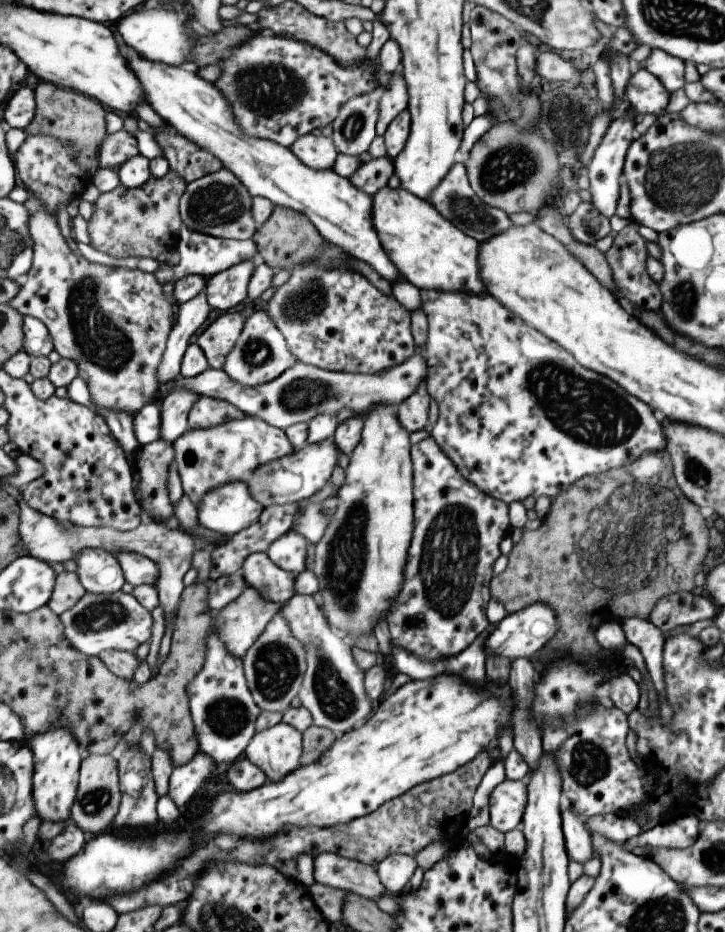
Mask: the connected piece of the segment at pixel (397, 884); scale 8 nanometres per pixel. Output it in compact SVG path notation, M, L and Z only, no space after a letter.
M403 853L386 855L378 862L376 875L386 894L395 897L406 890L416 866L413 857Z

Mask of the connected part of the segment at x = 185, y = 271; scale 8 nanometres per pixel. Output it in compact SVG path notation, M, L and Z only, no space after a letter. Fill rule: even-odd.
M181 225L179 228L178 243L175 248L175 259L171 268L159 268L153 272L153 278L161 285L167 282L174 282L187 275L199 275L206 278L223 272L243 260L258 260L255 243L252 239L235 240L235 239L220 239L209 235L201 234L200 232L191 232L189 228Z

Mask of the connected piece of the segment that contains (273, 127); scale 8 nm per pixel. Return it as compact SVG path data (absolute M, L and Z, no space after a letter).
M379 18L372 22L370 42L363 56L365 60L361 64L353 62L351 66L339 66L327 52L305 42L255 28L252 33L251 38L229 50L227 56L215 64L221 68L221 76L213 82L229 102L237 126L249 138L269 140L289 148L299 136L333 122L347 100L379 87L373 68L378 66L379 49L389 39L389 32Z

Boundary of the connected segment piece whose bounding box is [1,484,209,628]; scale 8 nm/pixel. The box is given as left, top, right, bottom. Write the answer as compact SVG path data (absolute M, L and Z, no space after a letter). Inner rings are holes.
M9 484L1 486L7 494L13 497L18 506L18 533L19 542L25 546L27 556L36 558L37 560L53 564L67 560L75 560L77 552L81 552L83 548L99 548L105 550L115 556L117 552L135 552L155 563L158 568L158 580L155 584L158 596L158 606L163 610L164 628L173 626L173 619L176 615L176 608L179 602L179 596L182 592L183 582L181 578L191 564L191 552L197 550L206 550L209 542L205 542L199 536L187 534L179 528L165 528L158 524L153 524L147 516L142 516L139 524L133 530L119 532L113 528L107 527L85 527L70 525L65 528L65 523L31 510L24 500L21 500L21 494L15 488L11 488Z

